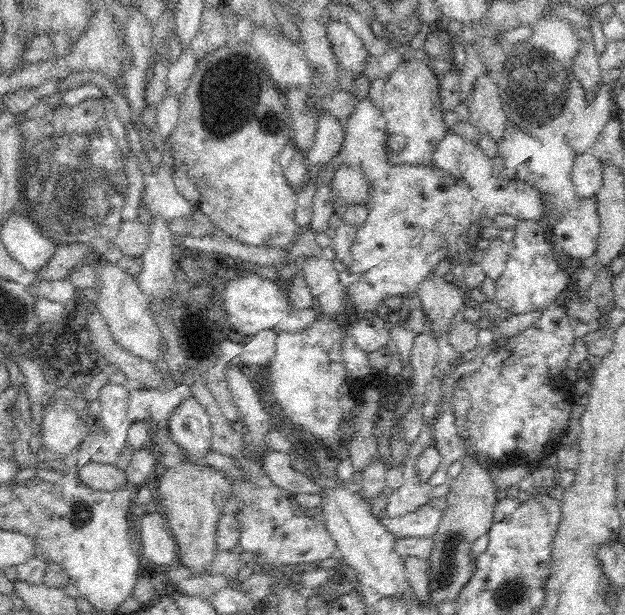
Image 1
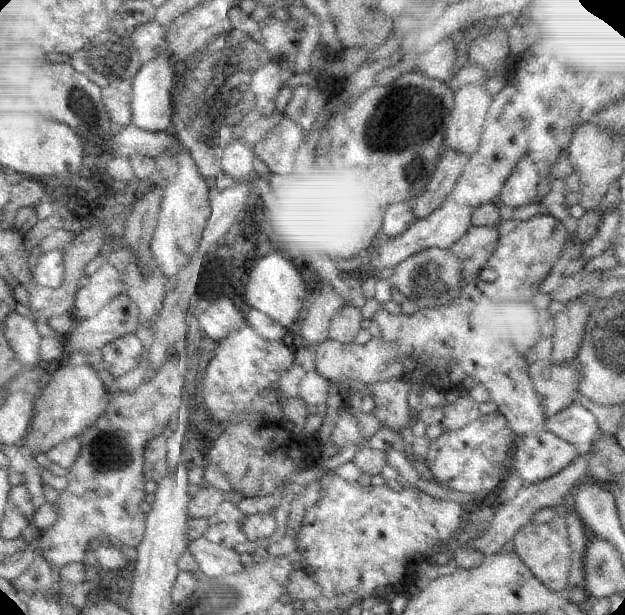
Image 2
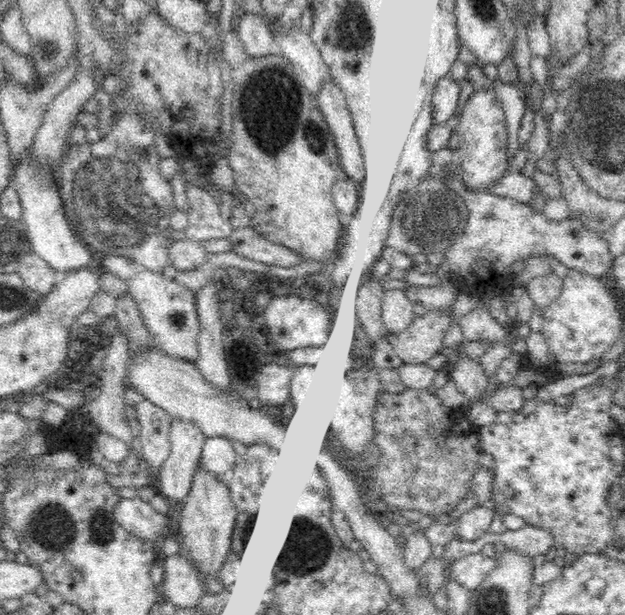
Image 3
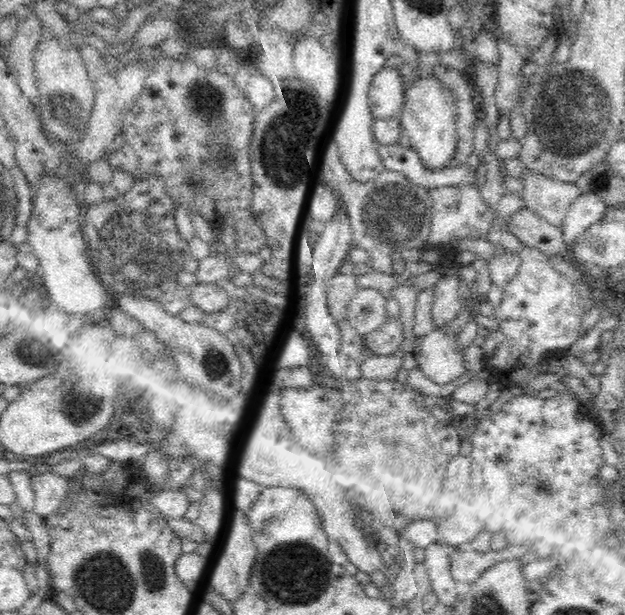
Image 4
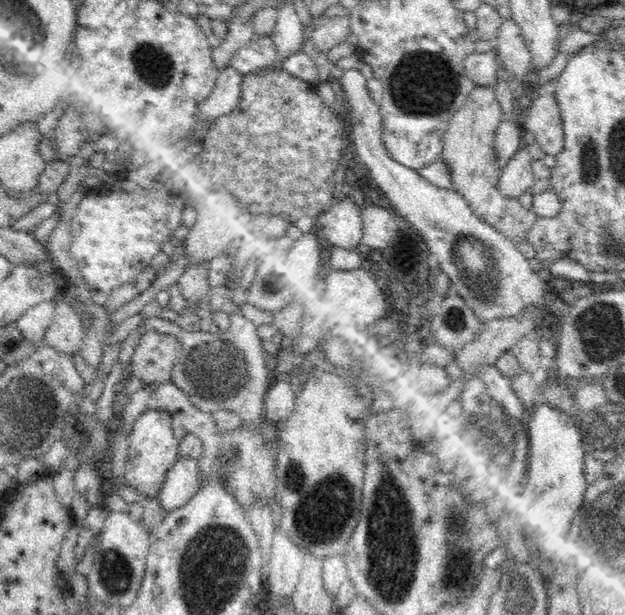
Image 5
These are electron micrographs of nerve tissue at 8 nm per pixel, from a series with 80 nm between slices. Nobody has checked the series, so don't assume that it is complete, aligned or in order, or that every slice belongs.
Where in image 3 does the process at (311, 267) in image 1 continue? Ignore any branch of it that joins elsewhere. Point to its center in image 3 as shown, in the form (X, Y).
(398, 313)

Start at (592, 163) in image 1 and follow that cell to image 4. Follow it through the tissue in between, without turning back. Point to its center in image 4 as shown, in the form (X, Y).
(588, 209)

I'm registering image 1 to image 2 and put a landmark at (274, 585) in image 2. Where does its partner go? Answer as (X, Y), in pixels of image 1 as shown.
(479, 502)

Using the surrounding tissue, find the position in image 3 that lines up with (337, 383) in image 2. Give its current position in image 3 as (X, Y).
(429, 356)

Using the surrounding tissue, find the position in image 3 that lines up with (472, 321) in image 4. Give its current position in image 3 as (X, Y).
(508, 334)

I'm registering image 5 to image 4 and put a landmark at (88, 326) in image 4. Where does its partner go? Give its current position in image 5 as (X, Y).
(552, 389)

